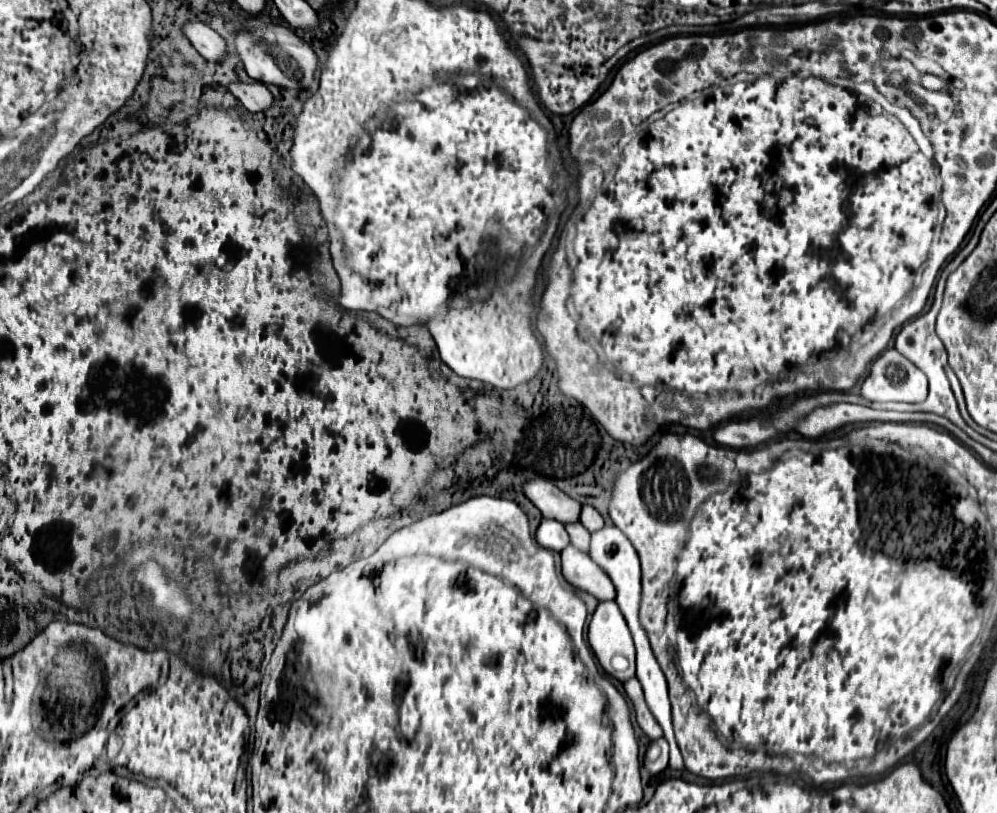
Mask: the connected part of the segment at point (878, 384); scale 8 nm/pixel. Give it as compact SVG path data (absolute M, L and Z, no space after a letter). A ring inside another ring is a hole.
M887 349L871 365L861 395L867 401L919 403L927 397L927 377L897 349Z

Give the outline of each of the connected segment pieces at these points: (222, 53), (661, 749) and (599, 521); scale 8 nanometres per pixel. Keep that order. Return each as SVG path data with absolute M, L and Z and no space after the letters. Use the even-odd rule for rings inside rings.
M187 23L185 35L191 45L209 61L223 61L227 57L227 41L203 23Z
M663 737L651 741L651 745L645 753L645 759L643 759L645 769L651 775L657 775L667 767L667 763L669 763L669 745L667 745L667 741Z
M583 505L583 511L581 511L581 519L579 519L585 527L587 527L587 531L599 531L605 523L603 523L603 517L591 507L591 505Z

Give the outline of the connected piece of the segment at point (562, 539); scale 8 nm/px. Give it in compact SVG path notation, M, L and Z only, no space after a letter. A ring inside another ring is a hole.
M543 519L537 529L537 543L553 551L565 549L569 545L569 537L567 537L563 523L553 521L553 519Z

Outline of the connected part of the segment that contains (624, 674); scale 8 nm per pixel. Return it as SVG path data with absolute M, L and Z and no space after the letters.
M603 601L597 605L591 623L589 623L589 631L587 631L587 641L595 653L595 657L599 659L601 667L605 669L605 673L609 673L611 677L619 679L619 681L627 681L635 676L635 647L633 647L633 639L629 633L629 627L617 607L615 601Z

